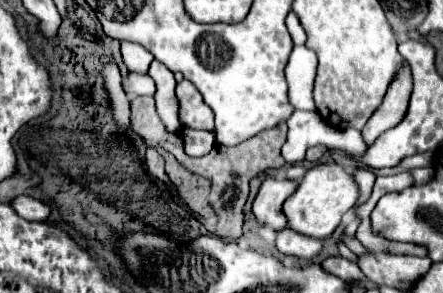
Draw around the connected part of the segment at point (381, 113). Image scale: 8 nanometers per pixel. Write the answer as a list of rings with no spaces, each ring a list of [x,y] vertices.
[[[406,66],[392,80],[382,106],[370,116],[370,120],[362,130],[362,138],[368,146],[372,146],[380,134],[390,130],[390,126],[398,126],[398,122],[402,122],[408,110],[410,94],[412,94],[412,74],[410,68]]]

